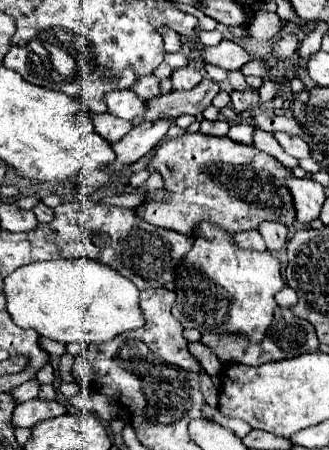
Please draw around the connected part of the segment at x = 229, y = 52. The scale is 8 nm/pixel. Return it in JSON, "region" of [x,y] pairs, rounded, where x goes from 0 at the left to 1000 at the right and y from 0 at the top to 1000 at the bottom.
{"region":[[[675,87],[657,104],[602,100],[596,109],[620,131],[620,140],[644,140],[675,153],[729,153],[742,140],[760,136],[760,122],[723,96],[687,87]]]}

